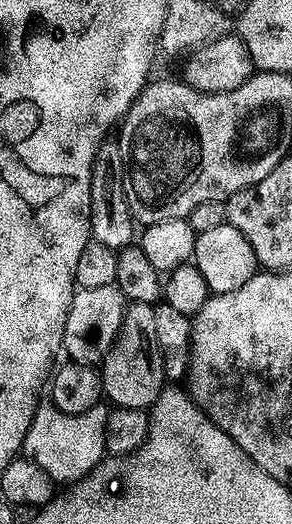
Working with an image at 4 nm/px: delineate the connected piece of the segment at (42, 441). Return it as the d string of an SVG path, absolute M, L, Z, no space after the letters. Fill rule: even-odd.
M40 400L23 440L22 452L36 461L41 471L48 473L56 483L82 481L98 468L107 453L108 414L108 406L103 403L89 407L84 413L69 415L55 408L50 400Z

